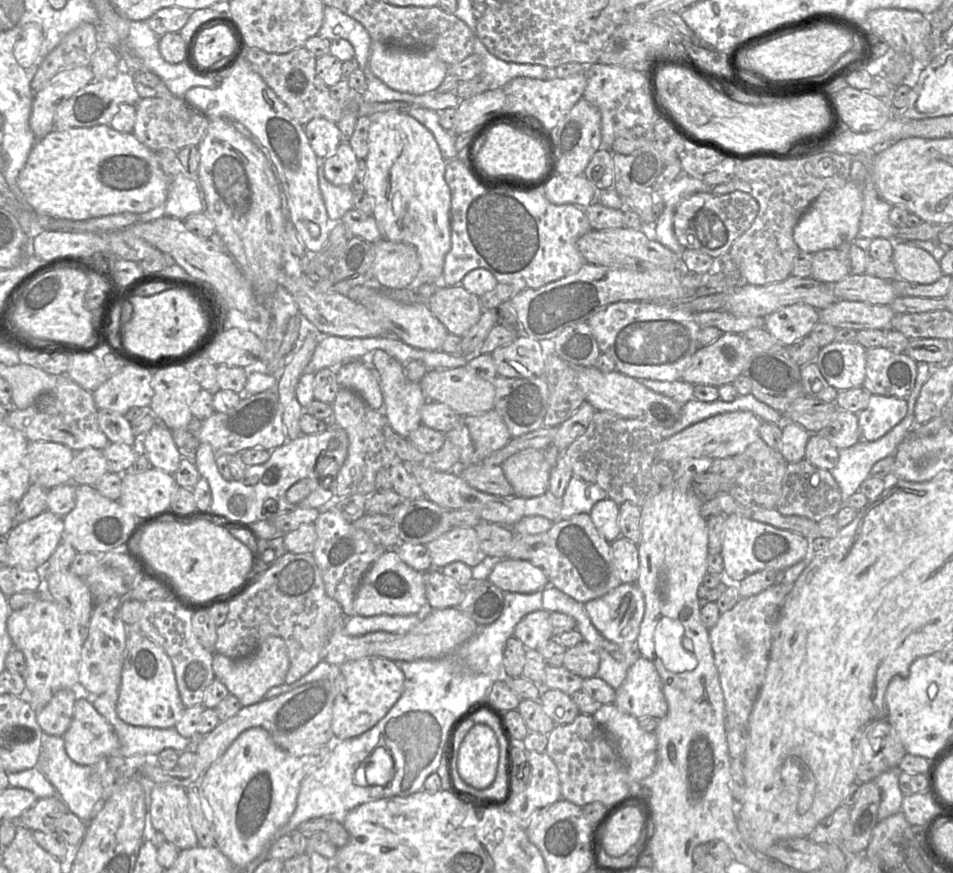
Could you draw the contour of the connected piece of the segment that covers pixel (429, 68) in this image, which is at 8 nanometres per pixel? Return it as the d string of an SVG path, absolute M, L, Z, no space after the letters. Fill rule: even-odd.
M372 41L368 65L371 72L391 89L414 95L435 91L448 73L448 65L434 49L416 51L380 41Z

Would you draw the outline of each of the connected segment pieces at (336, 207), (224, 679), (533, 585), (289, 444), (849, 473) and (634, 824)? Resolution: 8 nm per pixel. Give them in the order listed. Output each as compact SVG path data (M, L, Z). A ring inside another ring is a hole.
M318 158L318 181L324 205L331 223L341 222L343 215L353 208L354 191L351 186L335 186L324 176L324 161Z
M270 636L252 655L246 658L231 659L214 653L212 667L215 679L222 682L229 694L235 696L244 707L261 702L268 690L285 683L290 660L284 640L280 637Z
M522 559L495 560L487 579L502 592L529 594L549 585L544 571Z
M329 426L323 433L302 434L294 440L286 441L272 451L266 463L248 466L241 481L228 481L221 476L215 461L215 451L208 443L199 443L195 465L200 476L206 479L210 486L211 510L249 525L259 521L272 522L276 517L296 509L318 509L331 501L334 496L337 496L336 477L347 458L348 446L349 439L345 430L337 426ZM325 461L331 461L332 471L326 475L324 469L320 475L316 472L316 467L323 467ZM303 479L311 480L311 492L300 502L292 504L287 500L286 493L295 483Z
M917 362L917 377L915 380L915 385L911 394L906 398L908 404L908 410L906 416L903 420L893 427L887 434L876 441L859 441L855 445L839 449L839 458L836 466L830 470L832 476L837 482L843 502L854 493L859 491L861 484L870 477L870 471L873 465L888 456L894 456L898 445L904 440L907 432L915 425L914 419L914 408L916 401L919 397L922 386L928 380L929 365L927 362Z
M626 807L608 816L595 837L595 850L602 849L612 857L624 855L639 842L642 814L636 807Z

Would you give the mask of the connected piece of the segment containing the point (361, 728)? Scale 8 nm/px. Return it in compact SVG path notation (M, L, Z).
M371 656L345 662L335 681L332 731L336 738L357 737L375 726L392 708L404 690L405 675L395 661Z

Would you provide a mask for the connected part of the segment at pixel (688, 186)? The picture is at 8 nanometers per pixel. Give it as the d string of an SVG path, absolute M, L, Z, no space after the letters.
M683 174L656 191L656 197L660 197L665 206L670 207L671 232L674 233L673 221L678 204L686 197L698 193L711 193L714 186L706 184L702 178L695 178Z

